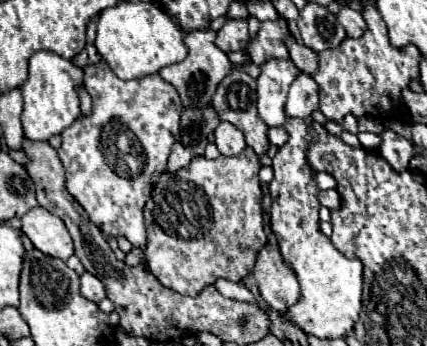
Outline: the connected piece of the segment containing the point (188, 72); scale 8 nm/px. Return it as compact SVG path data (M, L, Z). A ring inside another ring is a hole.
M197 29L185 35L185 45L187 45L187 57L181 63L169 65L165 69L159 71L159 75L163 77L163 81L171 83L185 109L205 109L211 105L211 97L217 89L217 85L223 81L225 75L231 73L231 61L227 59L227 55L215 45L215 31L207 31L207 29Z

